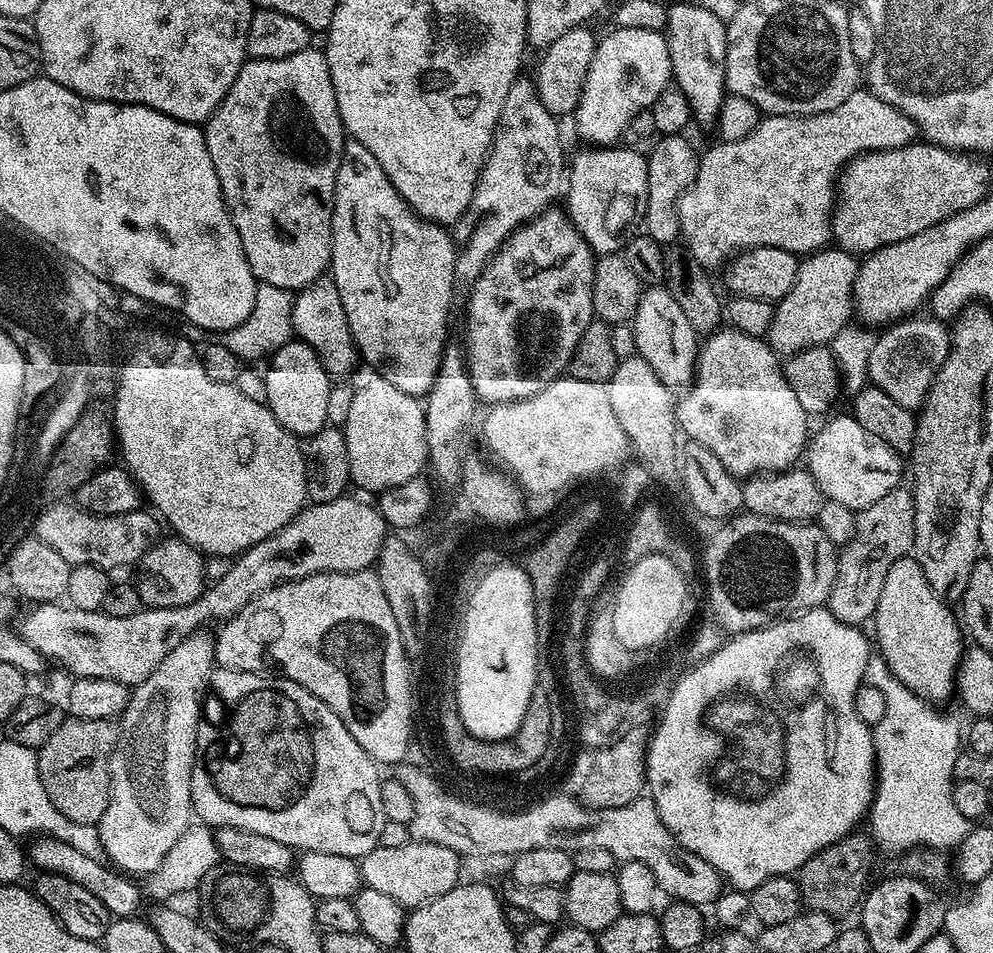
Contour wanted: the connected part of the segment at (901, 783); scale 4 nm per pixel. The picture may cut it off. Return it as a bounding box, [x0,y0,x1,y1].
[864,654,974,853]

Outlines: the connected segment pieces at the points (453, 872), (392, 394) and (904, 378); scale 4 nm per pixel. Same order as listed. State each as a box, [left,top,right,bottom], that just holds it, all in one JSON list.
[[359,840,460,904],[342,374,428,494],[868,318,950,410]]

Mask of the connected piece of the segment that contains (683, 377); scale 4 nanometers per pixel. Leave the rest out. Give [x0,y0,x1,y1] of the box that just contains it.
[630,286,698,390]

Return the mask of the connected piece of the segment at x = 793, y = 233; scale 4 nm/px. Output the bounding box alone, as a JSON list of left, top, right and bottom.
[678,86,918,270]

